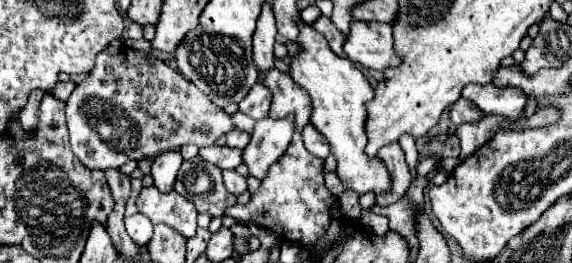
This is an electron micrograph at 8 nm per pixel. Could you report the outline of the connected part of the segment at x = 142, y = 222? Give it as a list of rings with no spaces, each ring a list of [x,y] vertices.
[[[136,213],[132,217],[126,217],[126,231],[140,245],[146,245],[152,239],[152,223],[142,213]]]

